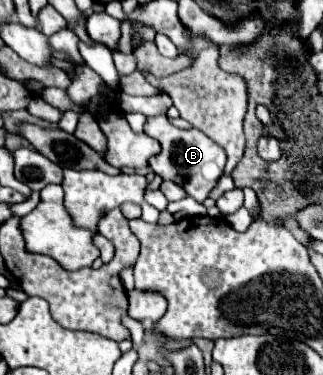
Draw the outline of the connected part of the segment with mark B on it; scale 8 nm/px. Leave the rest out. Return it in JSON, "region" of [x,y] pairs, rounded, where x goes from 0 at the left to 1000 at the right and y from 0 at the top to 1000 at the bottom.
{"region":[[[514,304],[471,309],[452,320],[446,352],[471,368],[483,368],[502,384],[502,405],[477,421],[464,421],[464,448],[502,469],[508,480],[533,480],[557,491],[582,523],[594,523],[607,539],[632,539],[650,517],[650,507],[669,496],[675,475],[693,464],[693,437],[700,437],[700,411],[681,389],[669,389],[632,352],[594,341],[594,347],[557,347],[545,341]]]}

